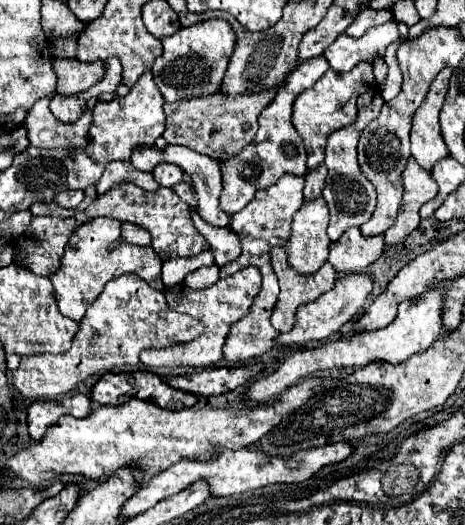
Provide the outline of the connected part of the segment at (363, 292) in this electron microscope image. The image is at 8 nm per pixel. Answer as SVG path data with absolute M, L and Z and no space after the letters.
M349 274L349 276L341 276L333 290L325 292L317 302L305 304L299 308L297 312L297 324L293 326L291 332L281 334L277 338L277 344L307 344L307 342L321 342L325 338L329 338L333 332L337 332L343 324L347 324L349 320L353 320L365 304L367 294L373 290L373 276L369 274Z

